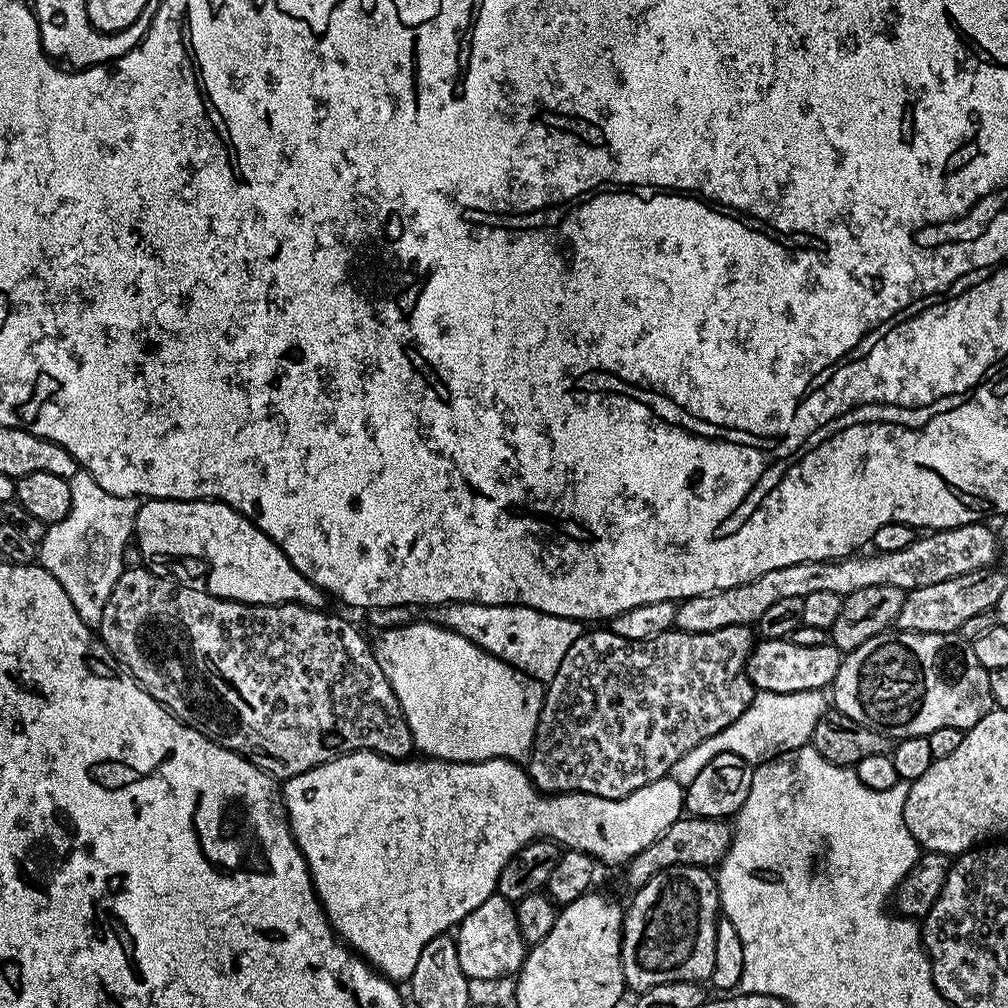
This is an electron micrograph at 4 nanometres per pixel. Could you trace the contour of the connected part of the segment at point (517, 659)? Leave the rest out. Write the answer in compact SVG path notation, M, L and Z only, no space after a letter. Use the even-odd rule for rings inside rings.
M441 604L429 607L427 612L431 623L454 630L462 638L470 638L474 646L541 682L552 680L558 674L566 650L586 631L579 620L546 614L521 604Z

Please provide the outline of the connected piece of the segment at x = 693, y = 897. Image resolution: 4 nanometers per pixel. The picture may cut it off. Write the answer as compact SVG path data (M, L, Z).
M675 864L658 874L654 874L654 878L650 878L650 882L646 882L646 886L635 889L631 895L632 901L626 904L626 911L624 913L624 928L620 932L620 961L622 962L622 974L624 975L625 985L631 991L633 988L633 993L639 994L650 990L650 986L662 986L662 982L711 981L712 971L716 969L718 959L718 924L716 928L716 916L718 920L722 912L717 877L706 868L699 868L693 864Z

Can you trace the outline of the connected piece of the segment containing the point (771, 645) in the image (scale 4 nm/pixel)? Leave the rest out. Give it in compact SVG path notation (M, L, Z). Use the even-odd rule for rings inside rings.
M760 640L748 655L748 677L753 689L761 692L805 692L824 690L838 674L842 653L832 643L822 646L798 646L787 640Z

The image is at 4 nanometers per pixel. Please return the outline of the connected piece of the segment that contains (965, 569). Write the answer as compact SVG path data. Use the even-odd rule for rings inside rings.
M977 522L957 528L942 528L921 535L910 546L906 546L906 550L876 552L872 556L853 554L838 560L815 560L782 566L742 586L730 586L726 590L714 590L710 594L679 601L675 627L681 632L702 634L710 630L722 630L722 626L752 626L774 602L782 598L804 598L806 594L822 590L845 597L854 590L863 590L865 586L898 586L905 590L934 586L934 582L946 582L946 578L958 578L979 568L987 568L993 563L992 559L997 559L998 536L986 525Z

